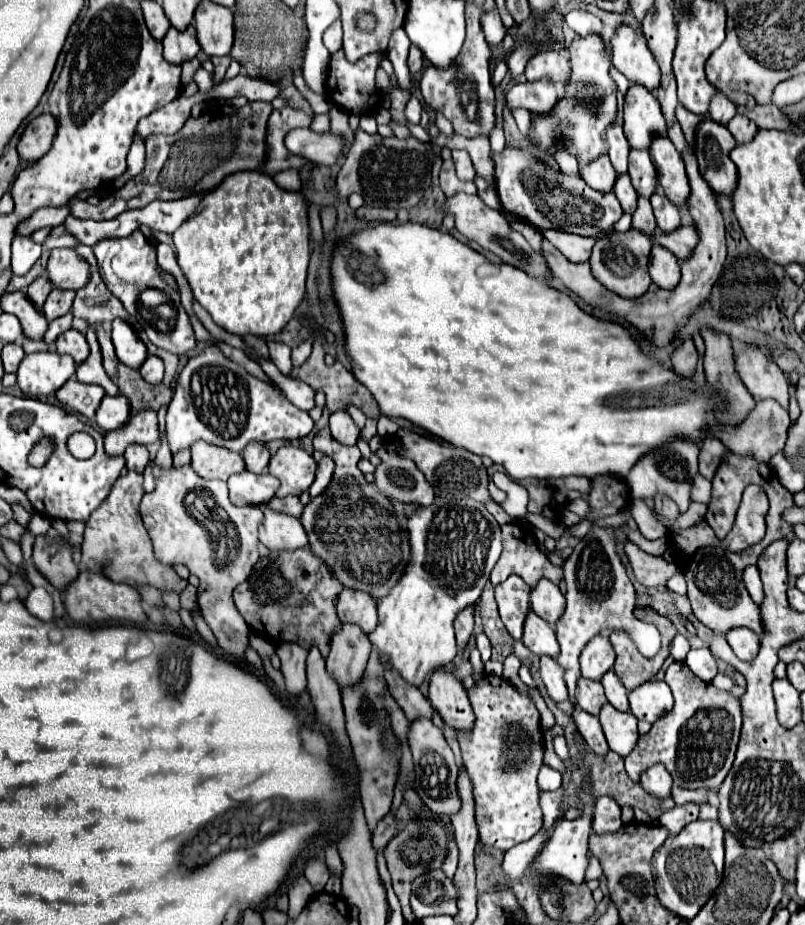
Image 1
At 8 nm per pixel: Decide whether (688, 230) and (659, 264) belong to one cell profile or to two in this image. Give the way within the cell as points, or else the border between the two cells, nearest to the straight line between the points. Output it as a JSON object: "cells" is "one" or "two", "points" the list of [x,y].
{"cells":"two","points":[[654,241],[658,243],[658,245],[661,245],[662,247],[668,249],[668,251],[671,251],[679,260]]}

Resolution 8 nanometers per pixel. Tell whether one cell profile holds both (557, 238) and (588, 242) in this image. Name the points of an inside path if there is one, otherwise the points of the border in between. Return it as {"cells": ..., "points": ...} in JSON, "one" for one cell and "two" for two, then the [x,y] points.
{"cells":"one","points":[[573,240]]}

